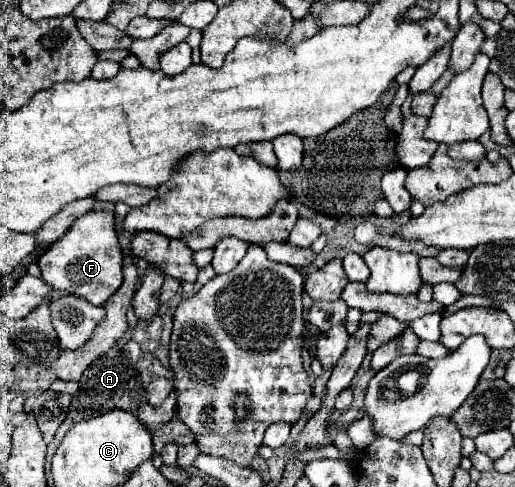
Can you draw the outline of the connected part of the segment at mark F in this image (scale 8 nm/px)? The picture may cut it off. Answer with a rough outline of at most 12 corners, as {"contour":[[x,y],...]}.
{"contour":[[115,213],[79,217],[41,279],[93,305],[121,287]]}

